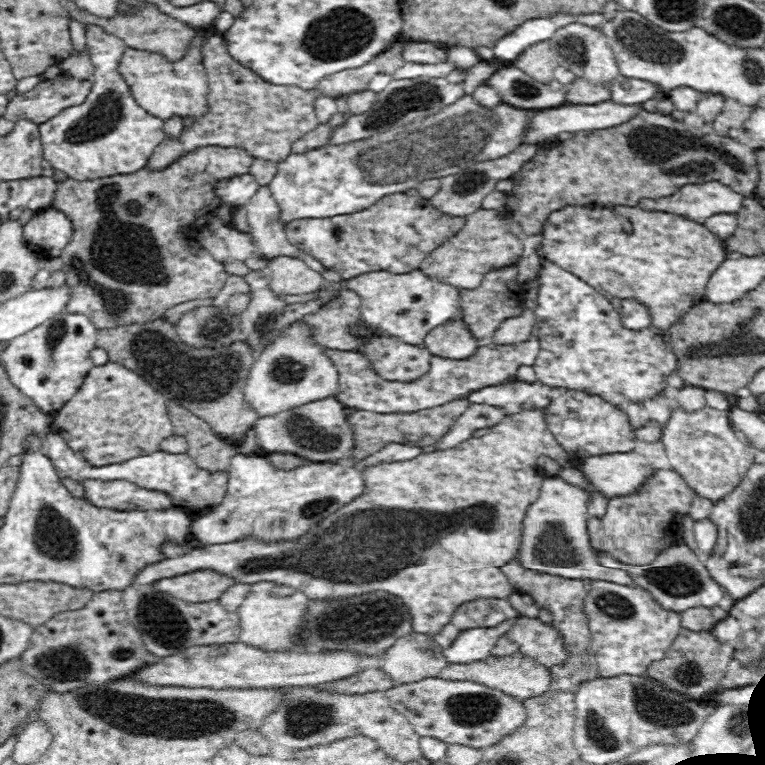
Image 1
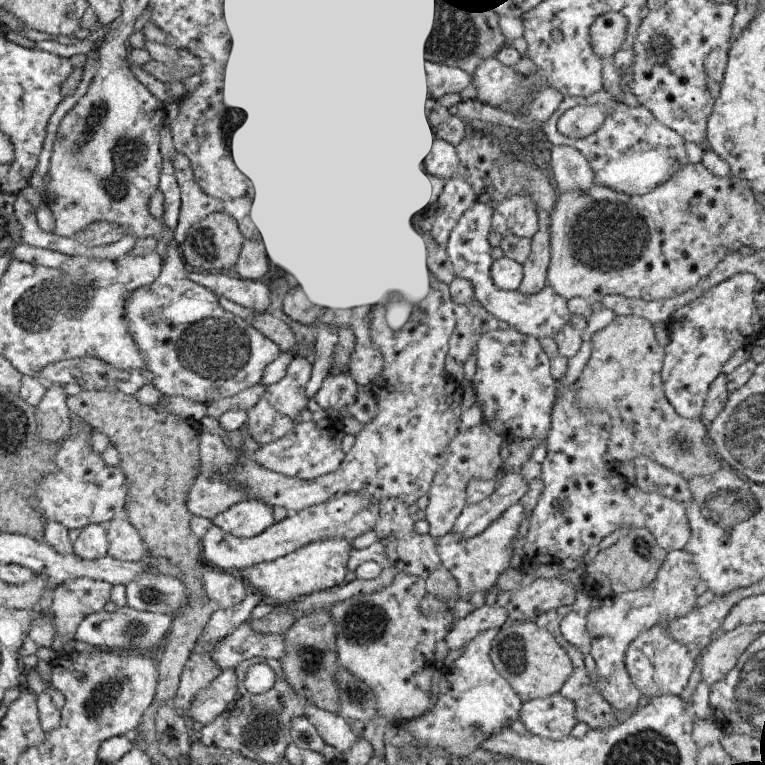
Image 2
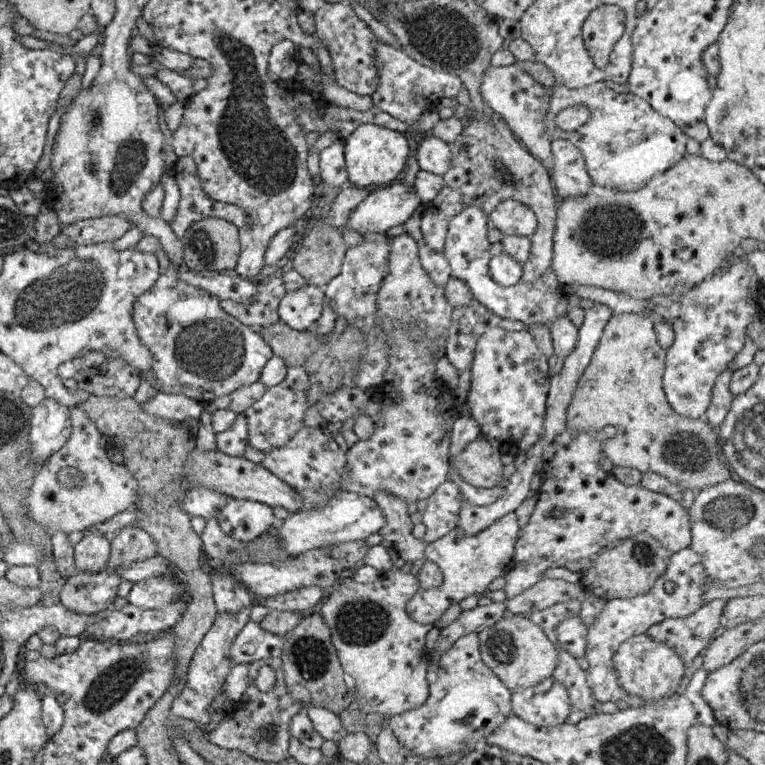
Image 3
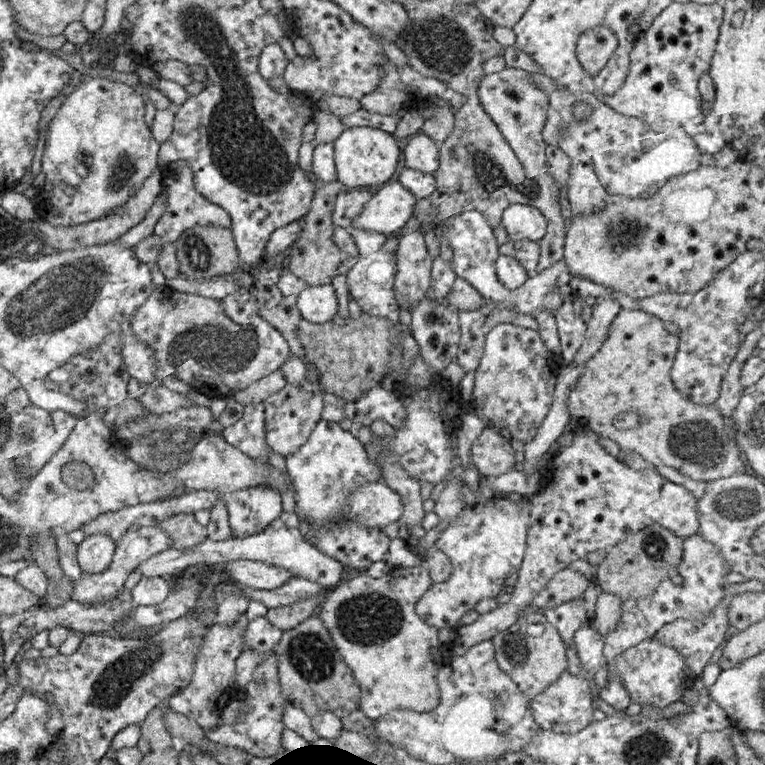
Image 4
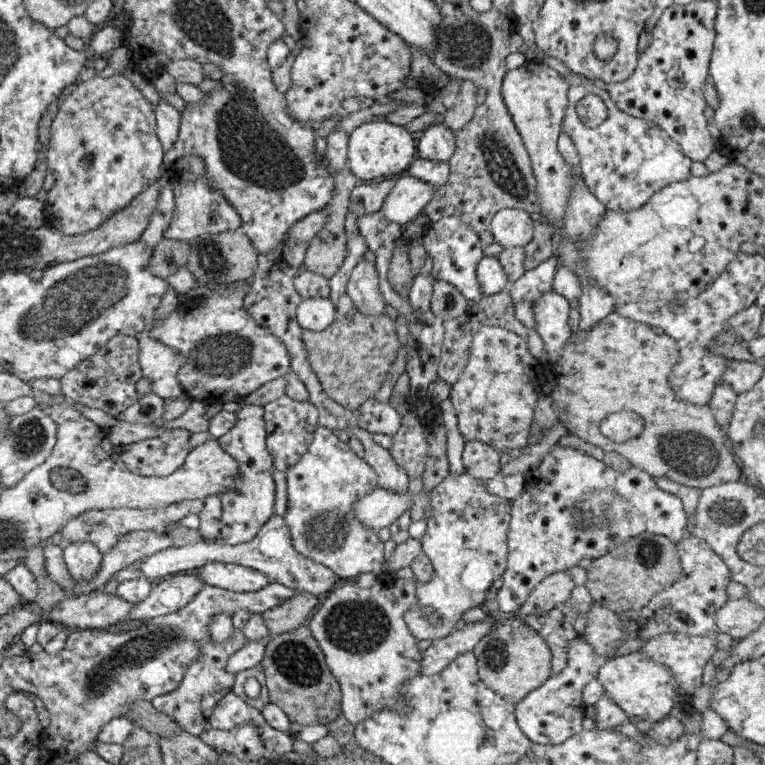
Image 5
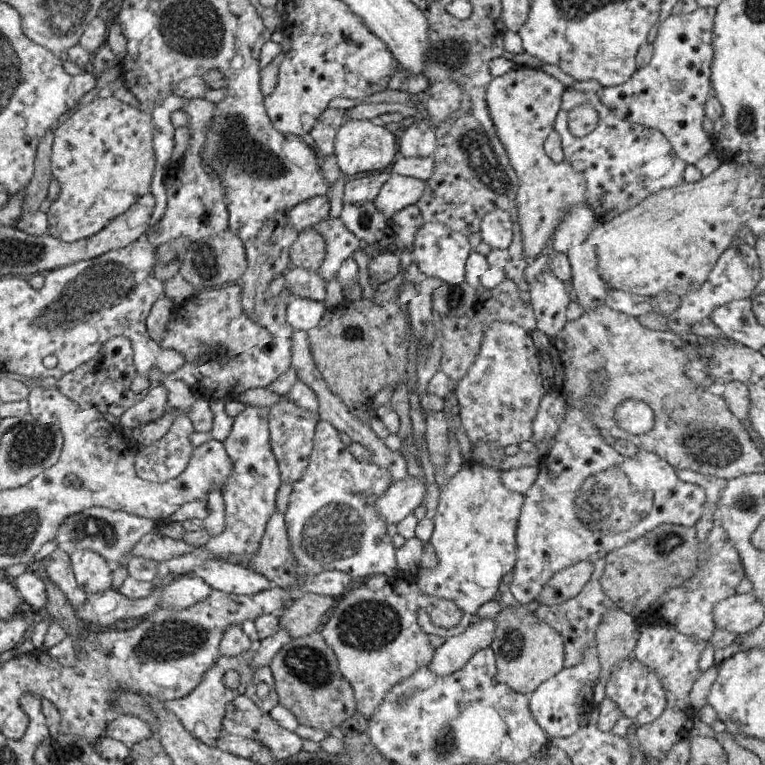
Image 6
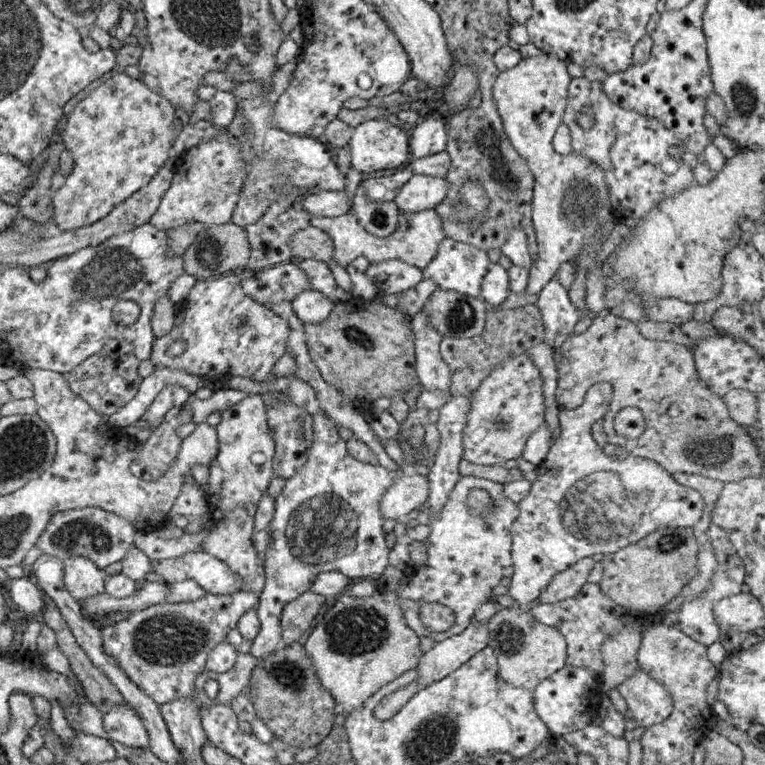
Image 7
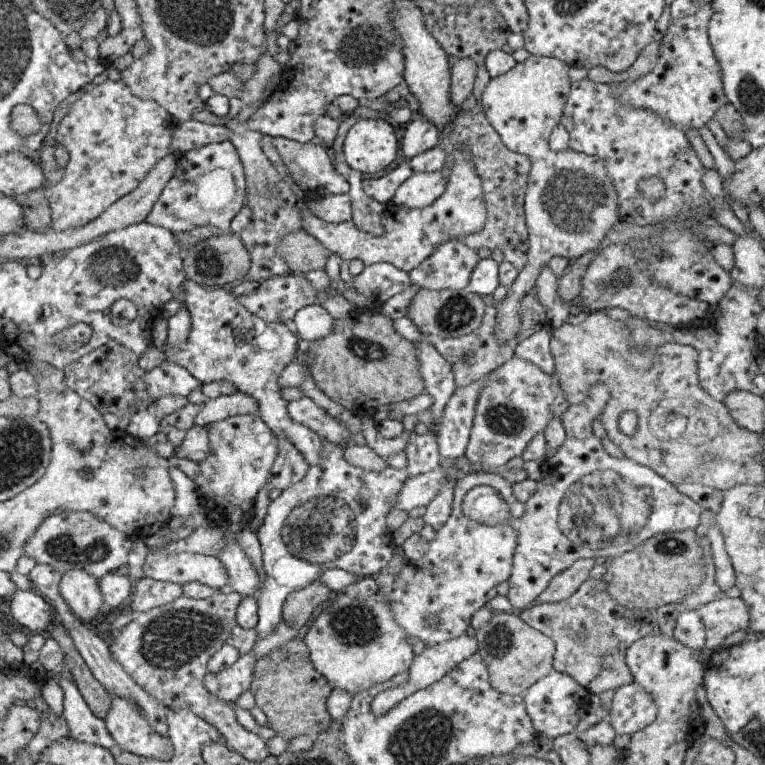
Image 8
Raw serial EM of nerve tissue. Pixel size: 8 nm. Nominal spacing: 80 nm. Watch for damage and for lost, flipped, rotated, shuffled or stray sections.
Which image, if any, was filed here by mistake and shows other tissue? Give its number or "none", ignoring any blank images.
1

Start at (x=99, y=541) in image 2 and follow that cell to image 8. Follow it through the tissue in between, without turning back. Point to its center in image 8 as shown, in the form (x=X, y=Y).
(x=80, y=590)

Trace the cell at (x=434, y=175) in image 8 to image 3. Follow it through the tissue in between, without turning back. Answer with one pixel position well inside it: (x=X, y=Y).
(x=391, y=205)

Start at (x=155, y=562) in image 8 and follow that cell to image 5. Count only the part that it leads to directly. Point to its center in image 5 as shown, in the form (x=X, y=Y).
(x=232, y=578)

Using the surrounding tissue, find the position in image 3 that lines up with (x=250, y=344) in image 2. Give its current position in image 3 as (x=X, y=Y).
(x=244, y=346)

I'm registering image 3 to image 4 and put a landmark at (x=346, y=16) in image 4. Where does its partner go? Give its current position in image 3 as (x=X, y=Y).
(x=357, y=16)

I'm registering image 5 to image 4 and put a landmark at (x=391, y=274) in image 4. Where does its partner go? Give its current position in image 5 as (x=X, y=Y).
(x=382, y=277)

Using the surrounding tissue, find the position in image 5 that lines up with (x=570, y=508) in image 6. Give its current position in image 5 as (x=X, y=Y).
(x=557, y=517)

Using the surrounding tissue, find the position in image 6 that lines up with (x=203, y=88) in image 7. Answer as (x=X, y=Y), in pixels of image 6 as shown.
(x=185, y=99)

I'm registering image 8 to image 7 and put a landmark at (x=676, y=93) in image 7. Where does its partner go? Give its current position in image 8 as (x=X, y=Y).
(x=682, y=96)

